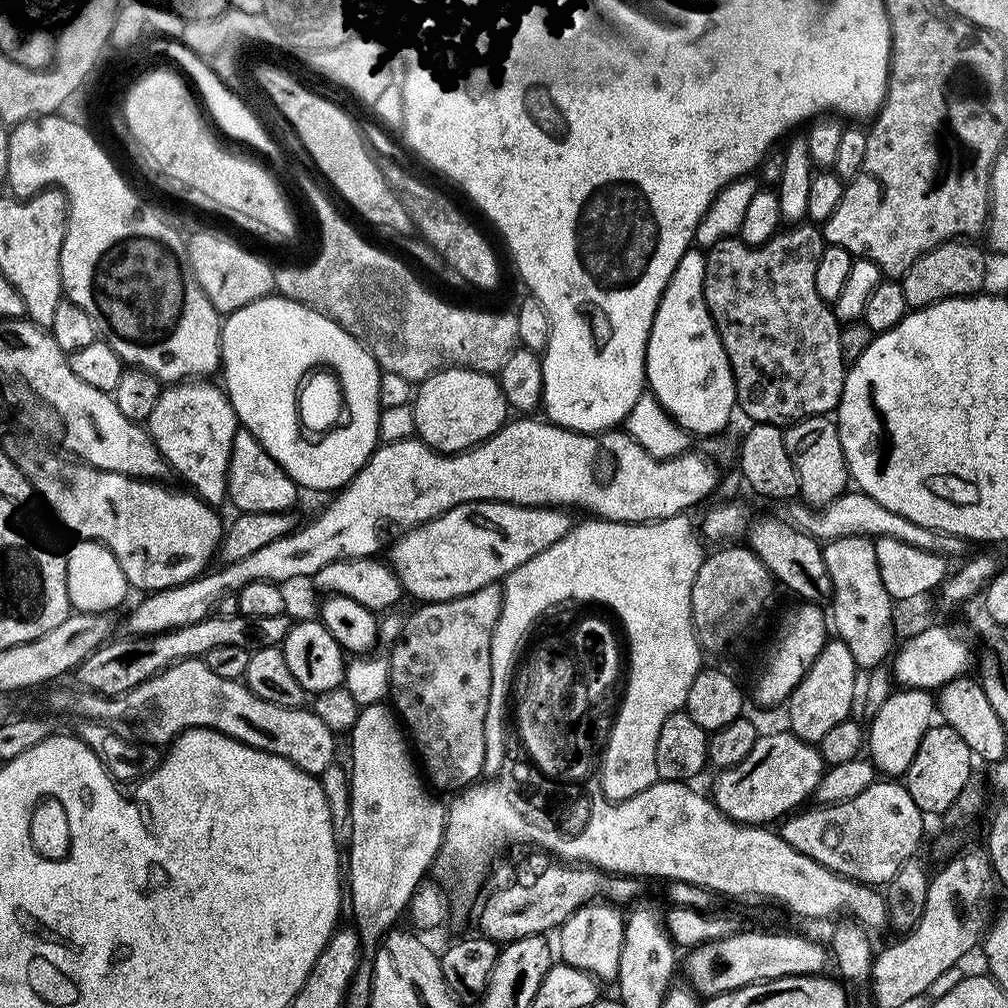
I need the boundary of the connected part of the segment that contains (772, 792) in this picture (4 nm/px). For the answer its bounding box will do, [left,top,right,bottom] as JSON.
[712,730,825,826]

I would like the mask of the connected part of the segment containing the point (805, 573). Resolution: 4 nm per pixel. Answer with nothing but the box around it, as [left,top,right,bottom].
[746,516,833,606]

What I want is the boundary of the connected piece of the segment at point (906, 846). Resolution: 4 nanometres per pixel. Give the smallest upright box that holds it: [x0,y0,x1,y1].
[779,778,926,886]

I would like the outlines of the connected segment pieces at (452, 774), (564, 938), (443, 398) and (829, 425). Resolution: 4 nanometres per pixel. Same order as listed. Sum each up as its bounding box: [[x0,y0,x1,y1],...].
[[388,583,503,793],[558,902,625,982],[414,366,510,454],[783,416,850,507]]

